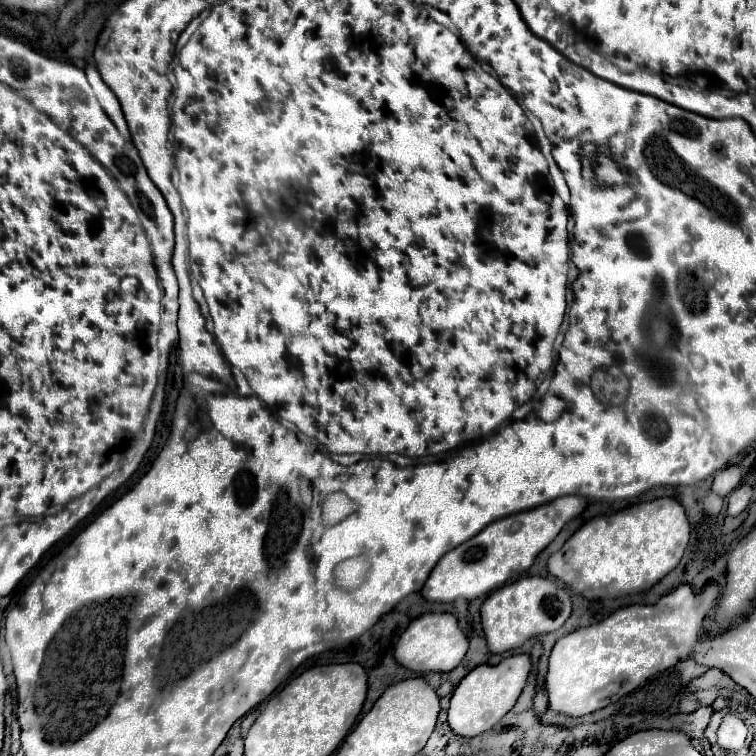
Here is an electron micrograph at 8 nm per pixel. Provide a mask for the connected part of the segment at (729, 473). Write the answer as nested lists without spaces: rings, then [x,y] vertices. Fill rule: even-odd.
[[[731,465],[731,467],[725,467],[723,471],[719,471],[715,475],[715,481],[713,481],[713,491],[719,493],[719,495],[727,495],[729,491],[733,491],[743,479],[743,469],[741,465]]]

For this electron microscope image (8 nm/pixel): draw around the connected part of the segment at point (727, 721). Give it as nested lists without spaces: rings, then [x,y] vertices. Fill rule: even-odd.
[[[727,713],[727,715],[723,717],[723,723],[719,725],[717,737],[719,737],[719,745],[721,745],[723,749],[739,751],[739,749],[743,747],[743,743],[745,743],[747,727],[745,727],[745,723],[743,723],[739,717]]]

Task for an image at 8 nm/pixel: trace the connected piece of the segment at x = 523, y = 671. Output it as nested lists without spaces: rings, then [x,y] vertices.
[[[527,653],[503,659],[499,665],[479,665],[457,685],[449,705],[449,727],[463,737],[475,737],[493,729],[505,713],[517,703],[531,671],[531,657]]]

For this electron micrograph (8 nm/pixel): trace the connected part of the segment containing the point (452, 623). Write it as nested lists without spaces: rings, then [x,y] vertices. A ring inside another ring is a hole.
[[[425,613],[411,621],[411,625],[405,629],[401,639],[395,647],[395,659],[415,671],[415,673],[427,673],[427,671],[451,671],[455,669],[461,659],[465,657],[469,649],[467,635],[459,629],[457,617],[451,613]]]

